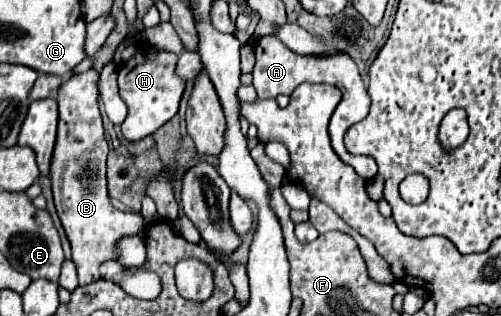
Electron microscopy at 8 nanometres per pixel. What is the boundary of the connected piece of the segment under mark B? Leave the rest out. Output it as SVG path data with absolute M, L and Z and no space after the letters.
M92 68L82 74L72 74L58 90L58 140L50 166L50 180L54 192L54 204L60 214L66 236L72 244L72 260L78 268L80 284L88 284L100 278L98 266L106 260L114 260L114 246L122 236L138 234L144 228L140 212L120 212L108 200L106 190L106 156L108 142L100 116L100 70Z

